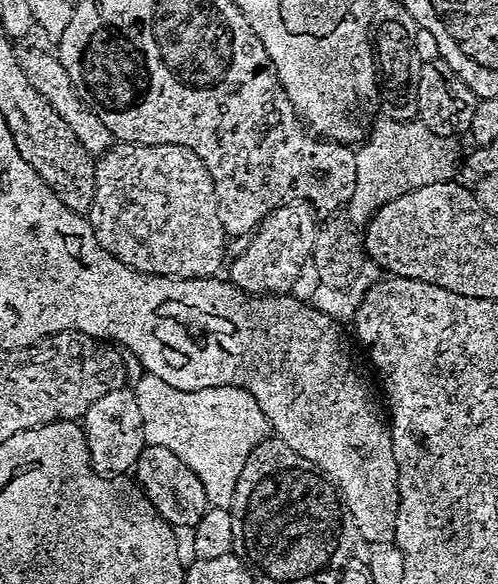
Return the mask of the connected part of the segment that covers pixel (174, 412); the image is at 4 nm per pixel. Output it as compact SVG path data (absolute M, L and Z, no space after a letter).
M145 373L141 377L133 390L142 413L144 442L174 451L201 478L208 504L212 508L231 509L237 485L246 472L247 458L269 431L256 399L235 384L181 390L155 374Z

